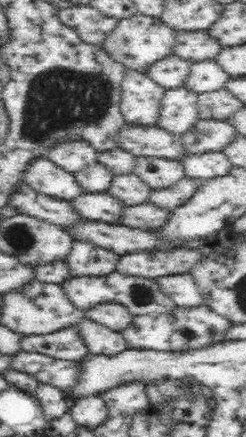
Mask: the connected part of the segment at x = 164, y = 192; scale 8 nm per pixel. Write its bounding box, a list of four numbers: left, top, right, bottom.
[149,177,204,209]

